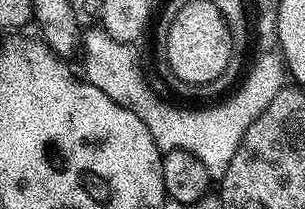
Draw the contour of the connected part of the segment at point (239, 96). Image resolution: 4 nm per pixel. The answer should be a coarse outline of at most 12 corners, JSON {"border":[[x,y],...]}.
{"border":[[82,40],[83,79],[138,114],[161,153],[226,174],[246,130],[286,86],[262,53],[219,106],[175,108],[131,43]]}

